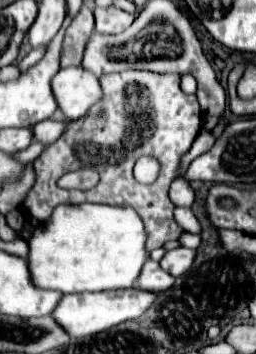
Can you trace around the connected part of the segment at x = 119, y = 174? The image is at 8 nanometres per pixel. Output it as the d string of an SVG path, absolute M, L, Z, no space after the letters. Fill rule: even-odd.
M135 69L101 75L99 85L101 85L103 97L89 109L89 113L85 117L81 117L77 121L67 121L63 135L55 143L47 145L45 151L35 159L37 181L35 181L33 189L29 191L27 199L23 201L23 207L27 209L27 213L43 223L51 217L53 209L61 203L85 203L85 201L89 201L89 203L105 203L105 205L119 205L119 207L125 205L125 207L133 207L137 211L137 215L141 217L141 221L145 223L145 231L147 231L145 247L147 247L147 251L163 247L165 241L179 239L183 229L173 219L175 205L171 203L167 191L169 191L171 181L175 179L181 155L189 151L193 139L201 131L199 101L195 95L183 93L179 87L179 81L181 81L179 73L153 73L153 71L135 71ZM143 155L155 157L161 165L159 177L151 185L143 185L143 183L135 181L135 177L133 177L133 165ZM83 167L93 167L101 175L101 181L97 187L93 187L85 193L53 193L53 189L57 187L57 179L61 175L75 171L75 169L83 169Z

